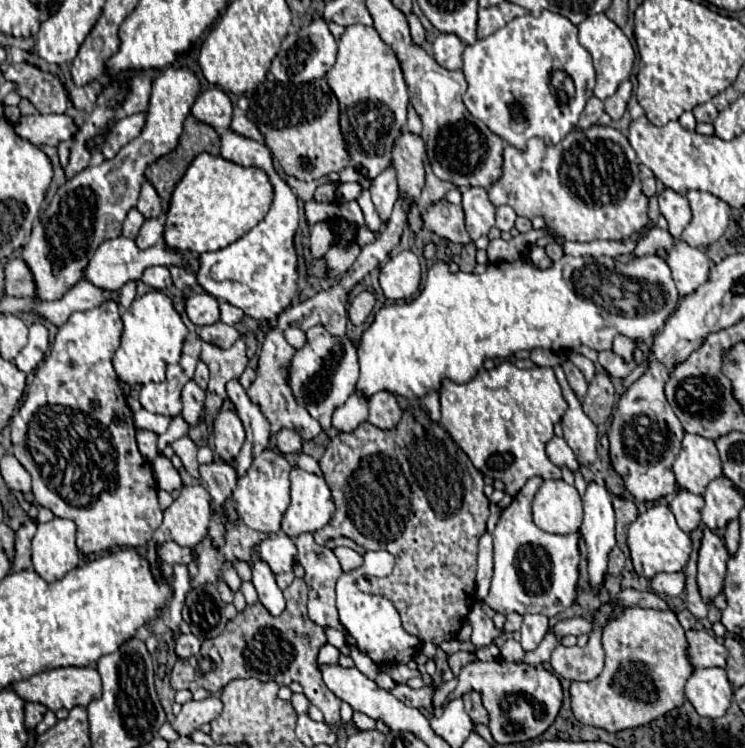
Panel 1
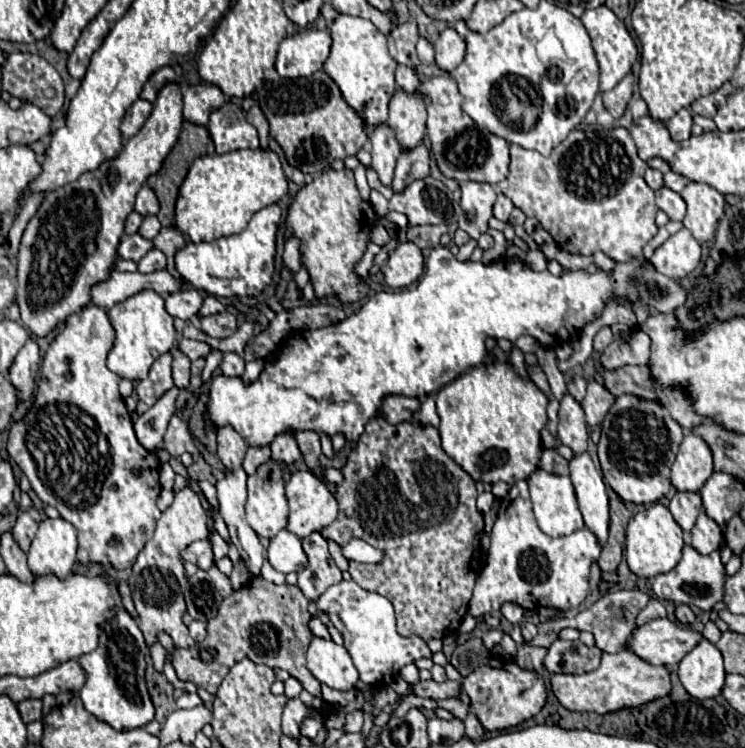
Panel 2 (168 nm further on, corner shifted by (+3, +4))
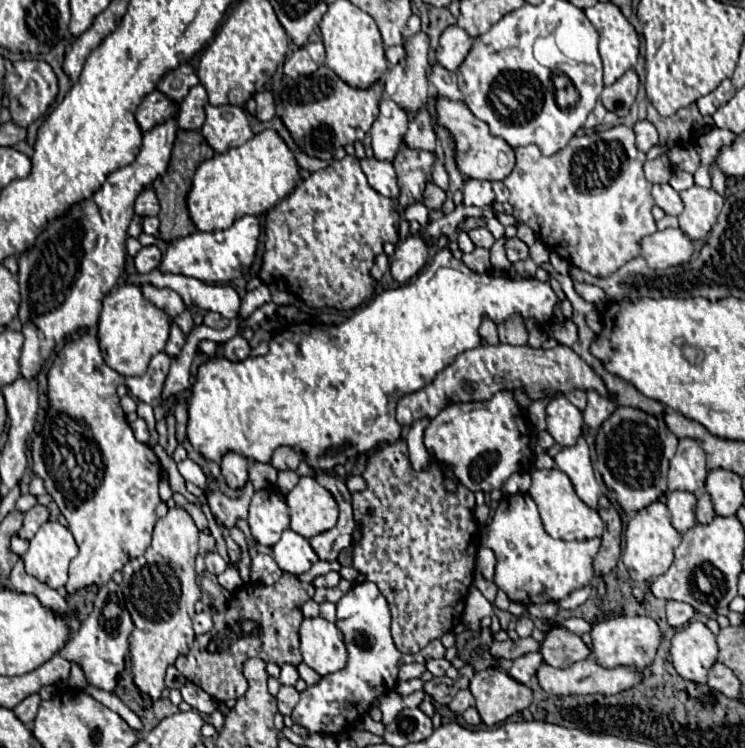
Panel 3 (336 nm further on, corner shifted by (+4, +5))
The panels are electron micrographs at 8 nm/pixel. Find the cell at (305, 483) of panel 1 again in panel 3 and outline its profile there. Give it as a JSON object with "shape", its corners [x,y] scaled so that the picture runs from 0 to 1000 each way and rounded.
{"shape":[[[401,639],[383,668],[391,682],[391,709],[409,719],[420,719],[452,701],[452,671],[423,639]]]}

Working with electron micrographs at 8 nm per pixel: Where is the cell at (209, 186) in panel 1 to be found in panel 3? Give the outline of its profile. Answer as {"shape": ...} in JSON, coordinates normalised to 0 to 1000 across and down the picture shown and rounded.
{"shape":[[[353,174],[326,195],[286,209],[264,225],[259,235],[259,251],[251,265],[256,294],[270,310],[302,307],[323,289],[356,286],[374,267],[391,259],[399,241],[401,219],[383,187],[369,174]]]}

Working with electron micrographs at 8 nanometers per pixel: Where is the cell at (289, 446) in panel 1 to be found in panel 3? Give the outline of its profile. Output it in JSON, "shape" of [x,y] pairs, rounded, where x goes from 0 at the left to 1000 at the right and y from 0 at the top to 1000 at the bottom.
{"shape":[[[377,596],[369,602],[366,612],[364,612],[364,623],[369,628],[399,628],[399,623],[404,620],[404,607],[385,599],[385,596]]]}

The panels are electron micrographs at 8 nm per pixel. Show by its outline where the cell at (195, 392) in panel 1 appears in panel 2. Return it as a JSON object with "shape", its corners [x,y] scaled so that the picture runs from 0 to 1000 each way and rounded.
{"shape":[[[242,469],[234,472],[234,485],[231,485],[231,499],[234,499],[234,512],[239,520],[247,520],[255,515],[255,480],[247,477]]]}

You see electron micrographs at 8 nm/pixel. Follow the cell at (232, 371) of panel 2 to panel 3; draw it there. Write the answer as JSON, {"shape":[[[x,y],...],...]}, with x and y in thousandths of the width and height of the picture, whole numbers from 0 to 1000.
{"shape":[[[323,447],[313,449],[310,455],[305,455],[305,457],[299,460],[299,476],[307,479],[307,481],[313,481],[313,484],[329,481],[329,479],[334,476],[334,468],[337,468],[337,465],[334,465],[332,455],[329,455]]]}

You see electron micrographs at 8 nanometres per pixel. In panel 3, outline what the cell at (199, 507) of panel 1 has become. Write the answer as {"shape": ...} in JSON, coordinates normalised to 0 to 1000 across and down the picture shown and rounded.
{"shape":[[[240,676],[230,679],[224,690],[211,695],[200,735],[176,751],[179,767],[168,770],[165,778],[168,810],[181,837],[173,850],[179,912],[203,936],[216,933],[224,890],[235,888],[238,877],[251,874],[262,856],[256,829],[262,821],[259,810],[270,799],[262,767],[264,719],[267,709],[256,690]]]}

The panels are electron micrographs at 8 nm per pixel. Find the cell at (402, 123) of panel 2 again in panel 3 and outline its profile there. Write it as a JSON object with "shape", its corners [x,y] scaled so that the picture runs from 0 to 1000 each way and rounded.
{"shape":[[[560,43],[552,51],[546,51],[541,61],[546,70],[544,80],[530,86],[519,96],[514,110],[519,128],[554,155],[576,134],[576,51],[570,43]]]}

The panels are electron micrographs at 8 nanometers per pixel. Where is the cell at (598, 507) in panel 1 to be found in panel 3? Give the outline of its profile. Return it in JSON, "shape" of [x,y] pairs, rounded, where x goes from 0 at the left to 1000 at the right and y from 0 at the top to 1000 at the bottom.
{"shape":[[[780,583],[772,596],[756,599],[745,610],[745,620],[750,628],[756,628],[766,639],[777,666],[788,676],[801,679],[807,652],[804,652],[799,634],[796,634],[796,623],[793,623],[793,612],[791,612],[791,596],[788,596],[785,586]]]}

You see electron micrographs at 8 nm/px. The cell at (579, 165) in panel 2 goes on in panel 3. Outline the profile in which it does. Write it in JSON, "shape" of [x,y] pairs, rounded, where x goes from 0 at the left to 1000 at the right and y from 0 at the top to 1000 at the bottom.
{"shape":[[[823,168],[817,174],[772,179],[766,190],[742,209],[729,209],[721,193],[691,198],[694,219],[689,230],[675,241],[683,251],[683,273],[689,275],[689,291],[702,302],[710,302],[718,316],[742,337],[750,337],[758,348],[783,364],[801,372],[817,372],[828,358],[858,342],[858,324],[863,316],[877,313],[879,294],[874,286],[877,265],[874,246],[863,235],[866,206],[852,195],[852,176],[842,168]]]}

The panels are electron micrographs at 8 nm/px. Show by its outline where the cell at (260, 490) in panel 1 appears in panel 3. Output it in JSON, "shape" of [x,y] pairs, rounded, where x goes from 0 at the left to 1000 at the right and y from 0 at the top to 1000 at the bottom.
{"shape":[[[364,652],[345,655],[340,660],[340,668],[337,668],[337,676],[334,676],[334,693],[332,693],[332,698],[334,698],[337,714],[342,717],[342,722],[350,730],[366,730],[377,719],[377,711],[383,706],[388,706],[388,676],[374,666],[374,660],[369,655],[364,655]]]}

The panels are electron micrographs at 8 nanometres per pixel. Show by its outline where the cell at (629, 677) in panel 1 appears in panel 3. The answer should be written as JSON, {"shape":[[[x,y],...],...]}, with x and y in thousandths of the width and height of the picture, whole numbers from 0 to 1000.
{"shape":[[[796,880],[777,882],[774,888],[766,888],[764,893],[742,893],[737,888],[726,888],[721,896],[723,917],[734,928],[745,930],[766,930],[766,928],[828,928],[834,922],[842,922],[860,912],[860,901],[852,893],[807,893]]]}

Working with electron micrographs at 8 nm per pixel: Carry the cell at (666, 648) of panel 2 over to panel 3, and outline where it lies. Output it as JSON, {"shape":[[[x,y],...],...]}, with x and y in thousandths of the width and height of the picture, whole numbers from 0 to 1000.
{"shape":[[[831,824],[820,829],[801,832],[793,842],[793,877],[801,888],[809,893],[831,893],[831,890],[847,890],[847,893],[866,893],[877,885],[879,872],[887,858],[887,845],[879,829],[868,824]]]}

